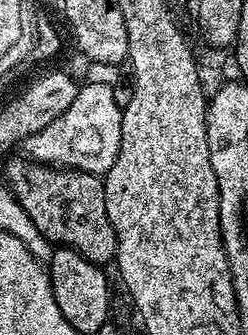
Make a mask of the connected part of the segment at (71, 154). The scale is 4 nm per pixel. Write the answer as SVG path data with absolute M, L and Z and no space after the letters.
M85 83L77 87L74 102L54 122L50 122L38 134L28 136L22 141L31 159L41 164L51 164L61 168L75 168L78 172L94 172L107 174L114 158L118 154L118 146L122 142L122 118L124 113L112 93L113 85Z

